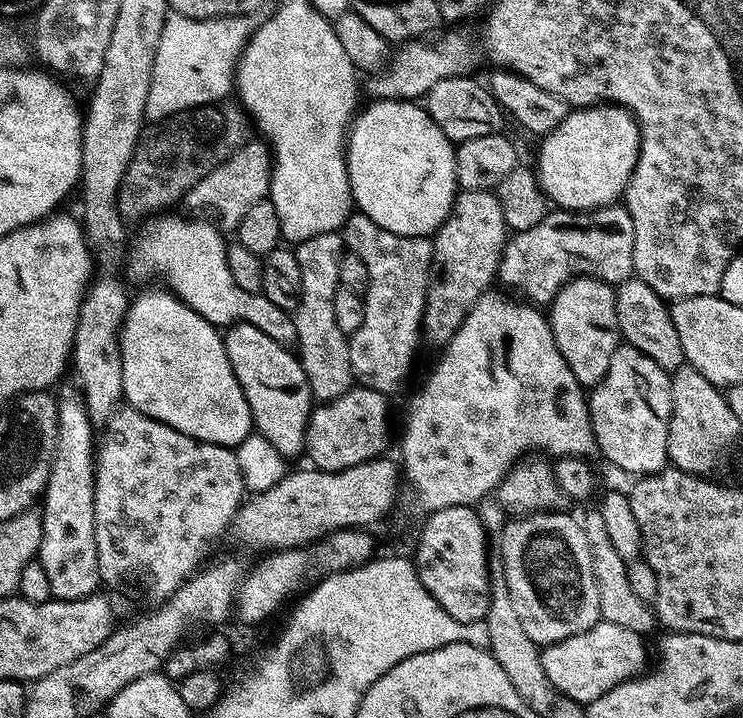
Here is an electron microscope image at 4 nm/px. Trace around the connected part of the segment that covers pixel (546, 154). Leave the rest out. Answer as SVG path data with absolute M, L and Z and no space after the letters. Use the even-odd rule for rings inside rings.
M593 104L587 108L569 111L567 118L553 132L539 141L540 144L540 188L557 209L571 212L586 212L617 203L640 156L640 128L625 108L618 104Z

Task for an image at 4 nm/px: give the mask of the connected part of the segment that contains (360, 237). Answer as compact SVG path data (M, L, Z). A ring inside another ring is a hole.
M356 210L342 229L344 247L366 262L368 288L362 293L362 326L347 337L346 364L363 387L393 394L412 372L416 351L422 345L424 303L428 272L432 268L432 241L426 236L399 236Z

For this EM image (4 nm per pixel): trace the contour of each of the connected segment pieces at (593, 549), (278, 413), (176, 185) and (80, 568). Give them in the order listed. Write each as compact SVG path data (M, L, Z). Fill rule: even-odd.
M592 510L582 516L582 527L586 534L586 546L590 546L590 570L594 570L594 586L598 590L598 610L600 619L606 622L614 622L614 626L623 626L625 630L634 630L638 635L647 637L648 632L658 628L656 613L642 598L634 594L634 589L626 579L628 561L623 560L614 551L614 545L602 522L602 514L598 510Z
M233 324L223 333L224 349L230 358L234 378L246 394L255 431L278 454L292 458L305 451L304 439L308 429L308 416L314 407L312 385L300 364L300 356L291 348L278 346L270 334L262 334L253 324Z
M217 102L149 123L140 134L130 166L122 178L120 197L116 199L120 217L126 222L140 222L161 210L171 209L168 207L175 200L183 201L195 184L202 182L210 170L226 162L249 139L249 121L240 120L240 116L239 103Z
M61 383L60 392L55 393L56 409L58 410L58 434L50 466L50 478L44 487L42 497L42 546L39 562L42 570L46 570L46 578L50 578L50 590L58 600L78 600L83 596L91 596L102 583L98 550L96 549L96 523L94 522L94 486L96 485L96 461L94 459L94 425L86 410L86 402L79 387L75 383Z

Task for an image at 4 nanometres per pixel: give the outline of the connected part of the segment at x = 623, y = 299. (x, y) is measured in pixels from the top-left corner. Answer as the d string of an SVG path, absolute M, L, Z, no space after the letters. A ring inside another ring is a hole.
M629 278L615 289L616 324L620 328L623 343L634 346L646 354L646 358L654 358L658 366L675 370L685 363L682 342L678 339L678 330L674 330L672 309L646 282Z

